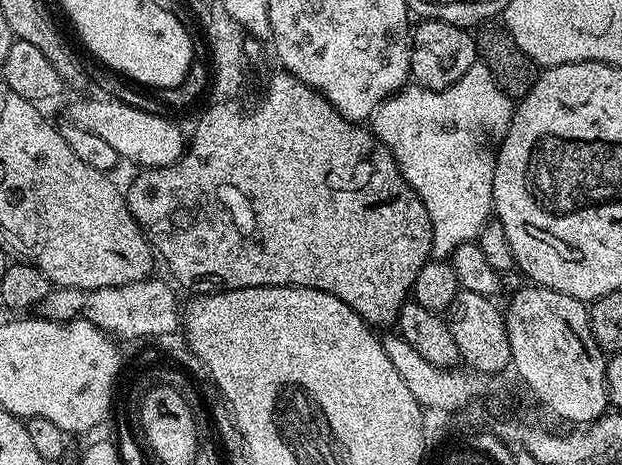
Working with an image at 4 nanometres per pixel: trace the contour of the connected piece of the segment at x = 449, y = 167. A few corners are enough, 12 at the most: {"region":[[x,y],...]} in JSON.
{"region":[[476,62],[406,85],[371,130],[423,201],[432,258],[494,214],[514,100]]}

